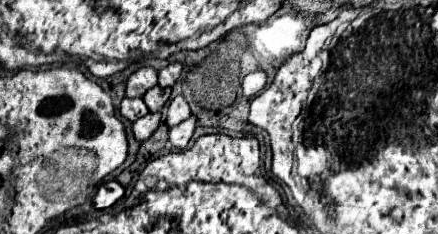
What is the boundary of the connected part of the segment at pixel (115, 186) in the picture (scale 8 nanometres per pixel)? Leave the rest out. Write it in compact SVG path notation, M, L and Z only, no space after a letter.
M108 181L102 183L96 197L94 197L94 207L96 209L108 209L112 207L120 197L124 195L124 185L118 181Z

